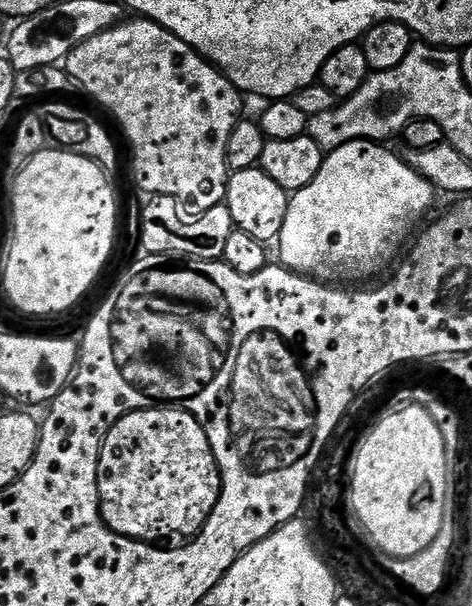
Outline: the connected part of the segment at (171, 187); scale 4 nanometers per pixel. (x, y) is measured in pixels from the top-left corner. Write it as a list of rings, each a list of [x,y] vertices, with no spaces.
[[[139,16],[129,17],[127,20],[119,22],[114,28],[110,28],[96,36],[90,36],[90,40],[78,44],[78,48],[74,48],[68,53],[66,69],[68,74],[75,80],[77,87],[81,91],[84,89],[98,105],[105,106],[116,117],[117,124],[124,129],[124,134],[128,137],[129,144],[132,145],[132,174],[136,177],[137,184],[148,193],[148,196],[163,196],[177,200],[192,198],[193,211],[196,214],[205,214],[210,208],[224,202],[224,197],[228,191],[228,175],[230,173],[228,157],[226,156],[226,144],[230,144],[230,132],[234,132],[234,128],[242,120],[242,114],[240,114],[242,94],[221,70],[217,70],[197,50],[190,48],[190,44],[178,40],[178,36],[174,36],[157,22],[151,22],[150,19]]]

